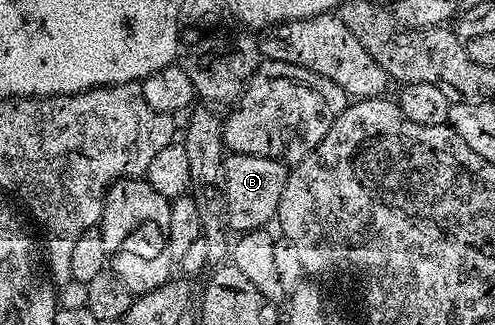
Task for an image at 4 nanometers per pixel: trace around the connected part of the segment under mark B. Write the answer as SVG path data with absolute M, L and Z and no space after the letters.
M231 153L224 158L223 192L227 198L227 226L232 232L258 231L278 216L288 170L288 164L269 157Z

